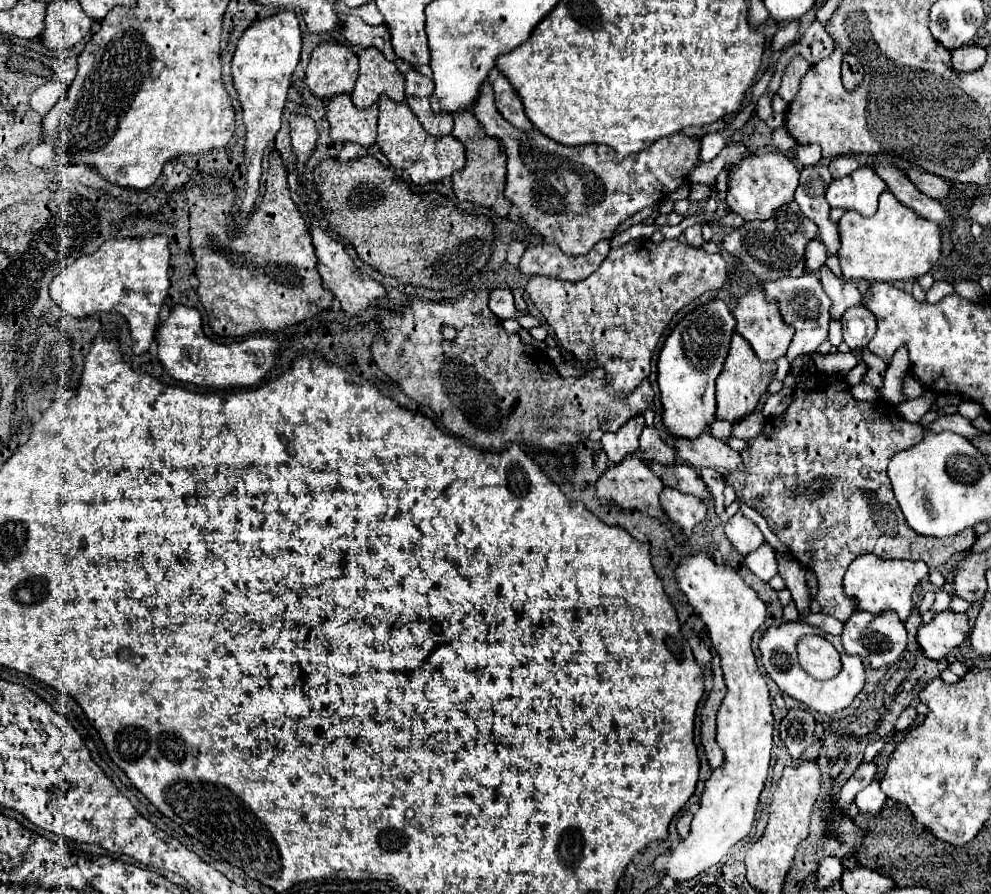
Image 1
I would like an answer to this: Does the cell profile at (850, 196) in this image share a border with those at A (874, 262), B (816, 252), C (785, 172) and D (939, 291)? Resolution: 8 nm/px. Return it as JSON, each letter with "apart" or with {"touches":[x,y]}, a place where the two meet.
{"A":{"touches":[873,213]},"B":"apart","C":"apart","D":"apart"}

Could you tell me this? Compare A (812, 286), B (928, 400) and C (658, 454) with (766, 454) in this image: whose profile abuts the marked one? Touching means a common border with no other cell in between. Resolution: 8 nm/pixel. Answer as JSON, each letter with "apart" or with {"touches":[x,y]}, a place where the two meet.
{"A":{"touches":[797,355]},"B":{"touches":[904,418]},"C":"apart"}

